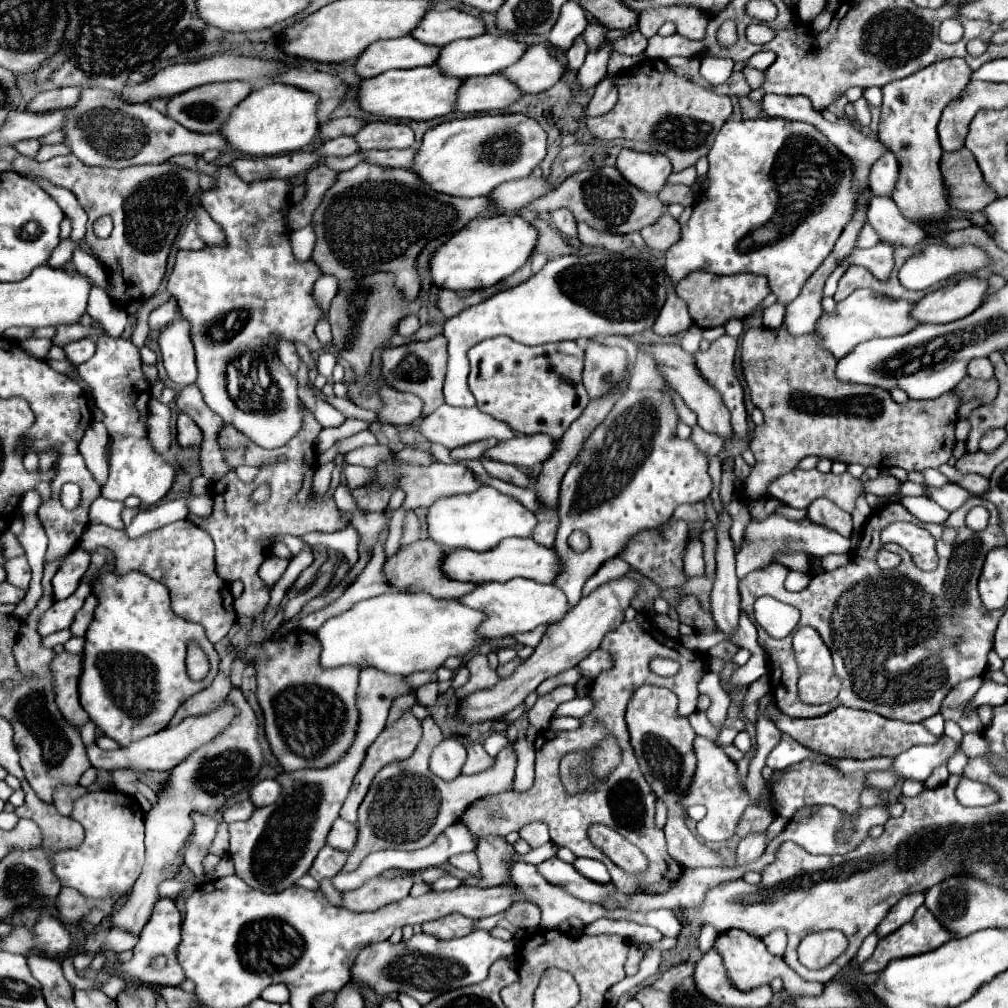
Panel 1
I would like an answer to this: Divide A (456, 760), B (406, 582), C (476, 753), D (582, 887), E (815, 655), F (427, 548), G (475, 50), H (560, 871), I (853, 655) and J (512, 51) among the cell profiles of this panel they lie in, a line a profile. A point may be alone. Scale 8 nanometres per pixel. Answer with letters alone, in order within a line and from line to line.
A
B F
C
D H
E
G J
I

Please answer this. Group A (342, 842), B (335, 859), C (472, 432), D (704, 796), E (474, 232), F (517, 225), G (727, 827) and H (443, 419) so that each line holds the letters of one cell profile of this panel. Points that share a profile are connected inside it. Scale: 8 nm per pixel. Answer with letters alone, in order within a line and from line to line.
A
B
C H
D G
E F

